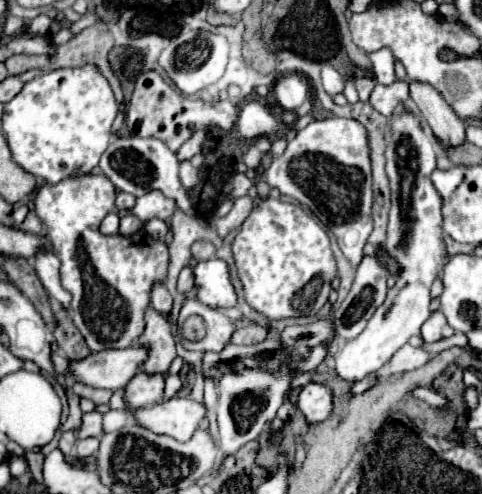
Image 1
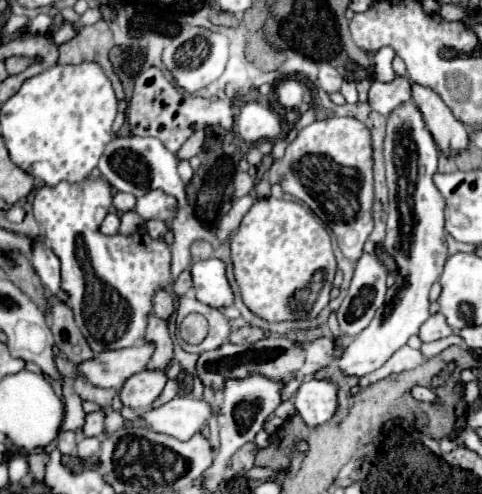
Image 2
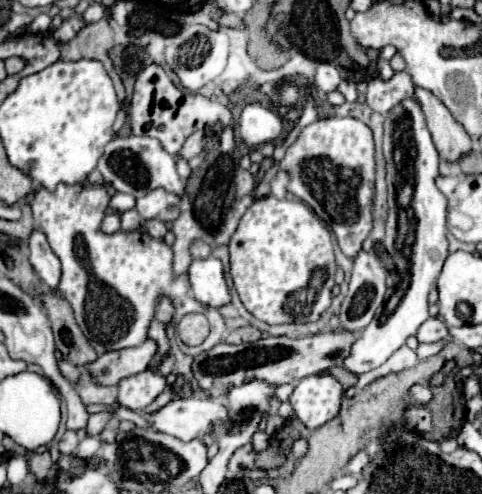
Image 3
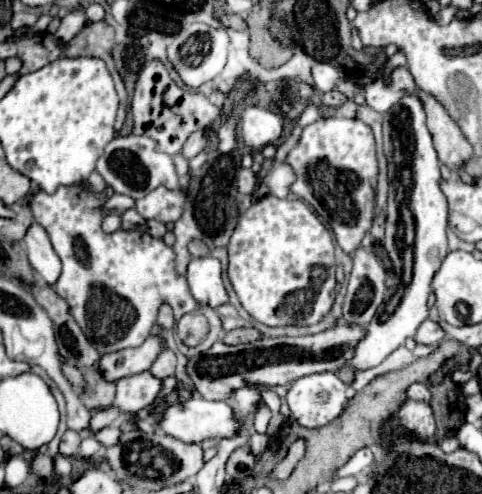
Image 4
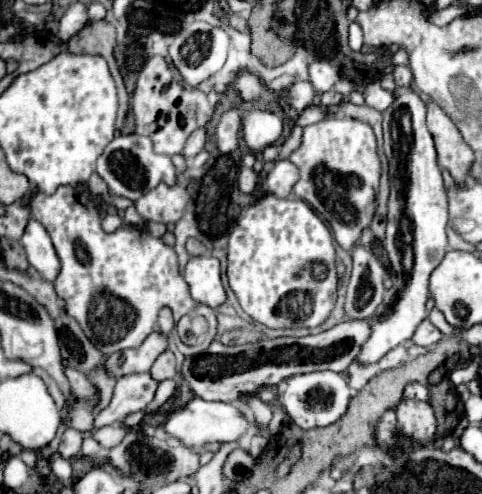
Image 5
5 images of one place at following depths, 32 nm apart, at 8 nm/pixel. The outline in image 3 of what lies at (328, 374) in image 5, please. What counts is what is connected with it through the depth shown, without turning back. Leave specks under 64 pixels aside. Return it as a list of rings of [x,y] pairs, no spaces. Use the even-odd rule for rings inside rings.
[[[314,374],[296,382],[288,402],[304,426],[318,428],[340,412],[344,398],[346,390],[332,374]]]

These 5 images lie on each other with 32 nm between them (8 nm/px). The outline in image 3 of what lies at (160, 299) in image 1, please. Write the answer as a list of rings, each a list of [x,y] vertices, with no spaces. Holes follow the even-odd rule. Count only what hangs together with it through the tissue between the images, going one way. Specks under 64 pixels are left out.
[[[162,298],[158,308],[156,308],[156,320],[160,320],[164,326],[170,326],[172,324],[172,314],[174,314],[174,308],[172,308],[170,300]]]

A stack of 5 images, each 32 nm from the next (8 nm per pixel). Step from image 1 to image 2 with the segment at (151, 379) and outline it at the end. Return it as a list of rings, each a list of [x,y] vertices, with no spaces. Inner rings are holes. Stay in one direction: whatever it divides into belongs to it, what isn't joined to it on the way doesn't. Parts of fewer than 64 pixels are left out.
[[[144,370],[130,376],[120,388],[120,400],[128,408],[148,408],[164,390],[164,372]]]

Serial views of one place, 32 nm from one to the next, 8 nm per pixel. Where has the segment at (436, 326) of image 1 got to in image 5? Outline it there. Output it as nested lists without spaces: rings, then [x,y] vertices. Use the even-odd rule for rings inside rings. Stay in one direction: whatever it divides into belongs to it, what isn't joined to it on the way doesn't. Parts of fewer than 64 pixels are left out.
[[[422,320],[420,328],[416,328],[416,332],[412,336],[412,342],[418,346],[424,346],[424,348],[432,348],[440,338],[442,338],[440,330],[430,320]]]

